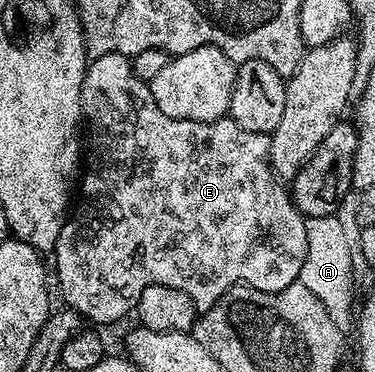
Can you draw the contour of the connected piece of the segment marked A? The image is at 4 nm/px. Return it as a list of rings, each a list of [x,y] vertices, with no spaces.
[[[333,214],[328,216],[316,216],[315,218],[306,218],[306,231],[308,232],[308,252],[304,256],[304,268],[300,268],[298,281],[328,308],[328,316],[332,316],[332,324],[340,328],[343,332],[351,329],[352,319],[356,314],[356,302],[354,306],[354,262],[356,263],[356,254],[352,249],[352,238],[346,235],[347,227]]]

